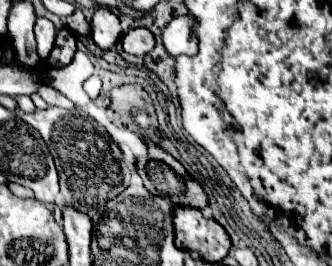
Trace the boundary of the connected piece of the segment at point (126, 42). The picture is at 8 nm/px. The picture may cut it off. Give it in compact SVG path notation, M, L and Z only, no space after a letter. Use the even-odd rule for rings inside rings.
M146 28L130 30L128 34L122 36L120 42L122 42L122 50L126 54L134 54L134 56L144 56L154 48L154 36Z

